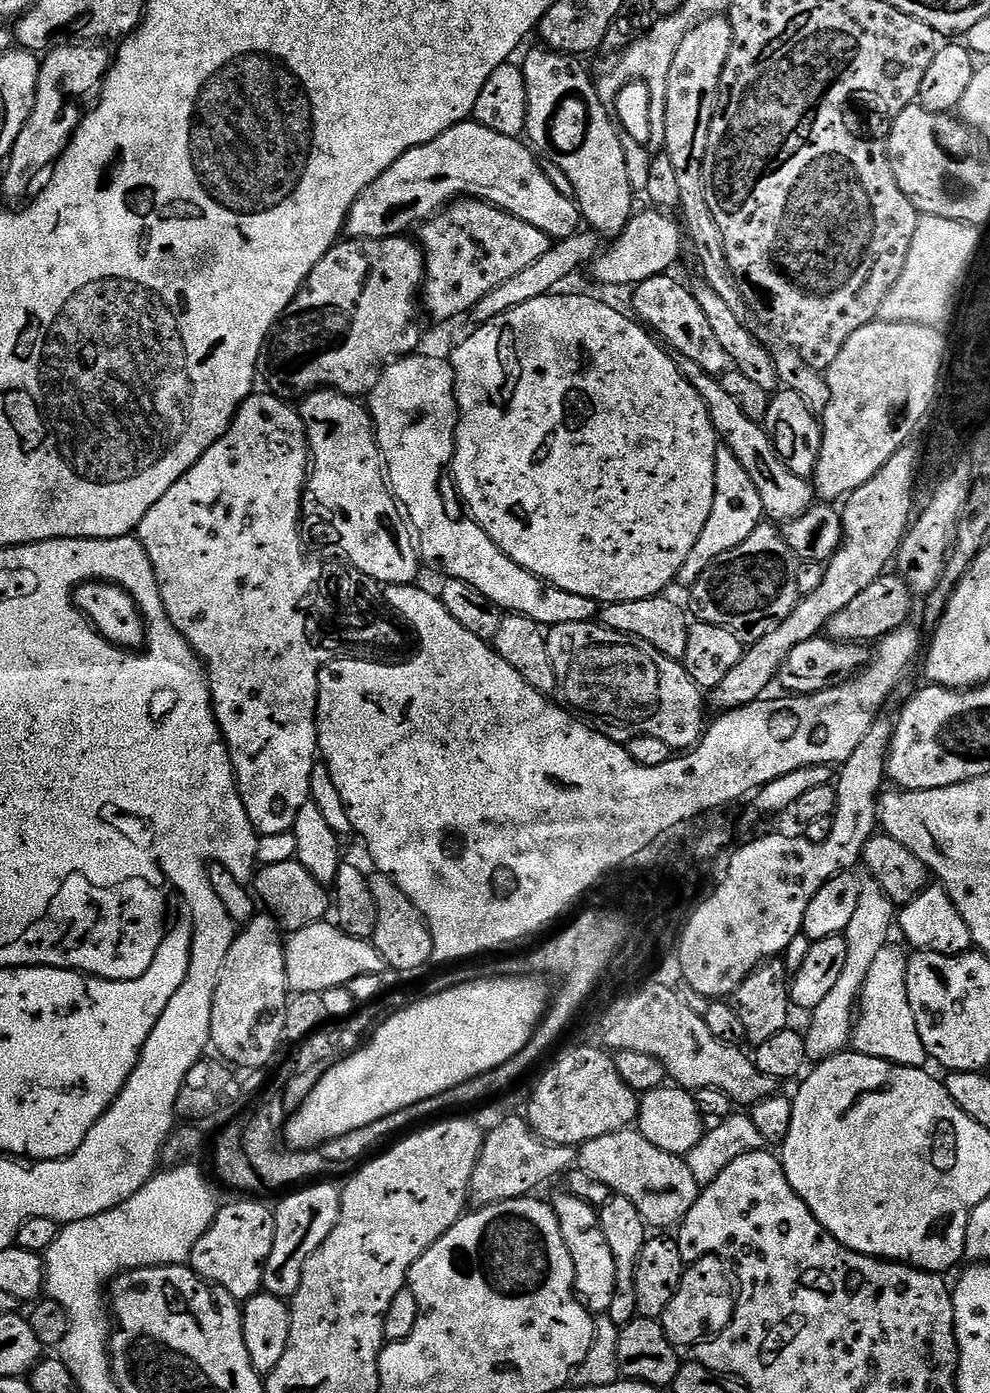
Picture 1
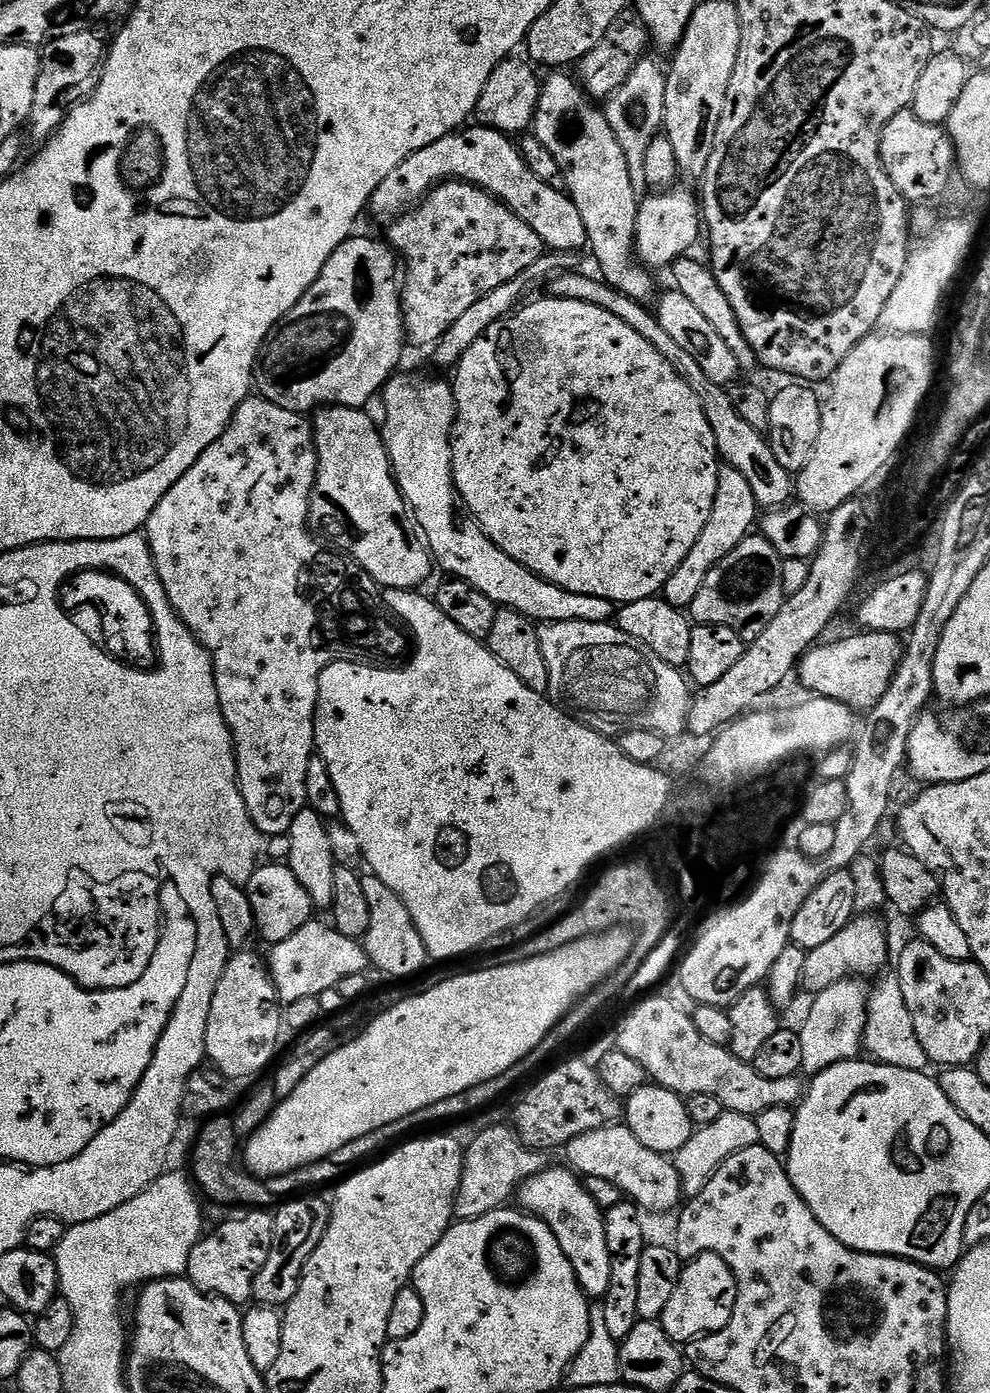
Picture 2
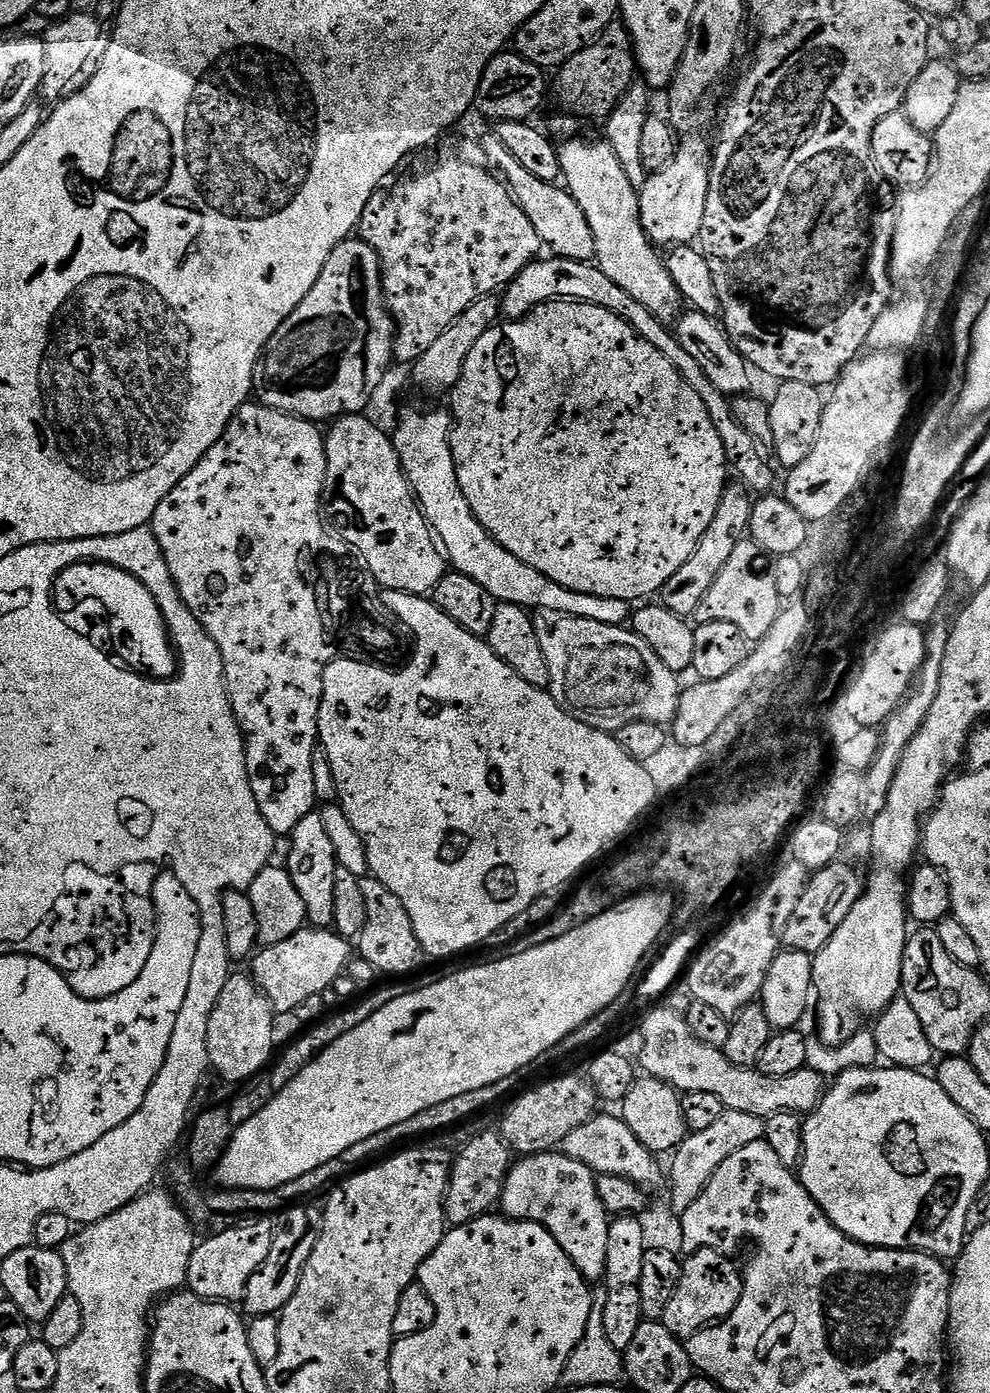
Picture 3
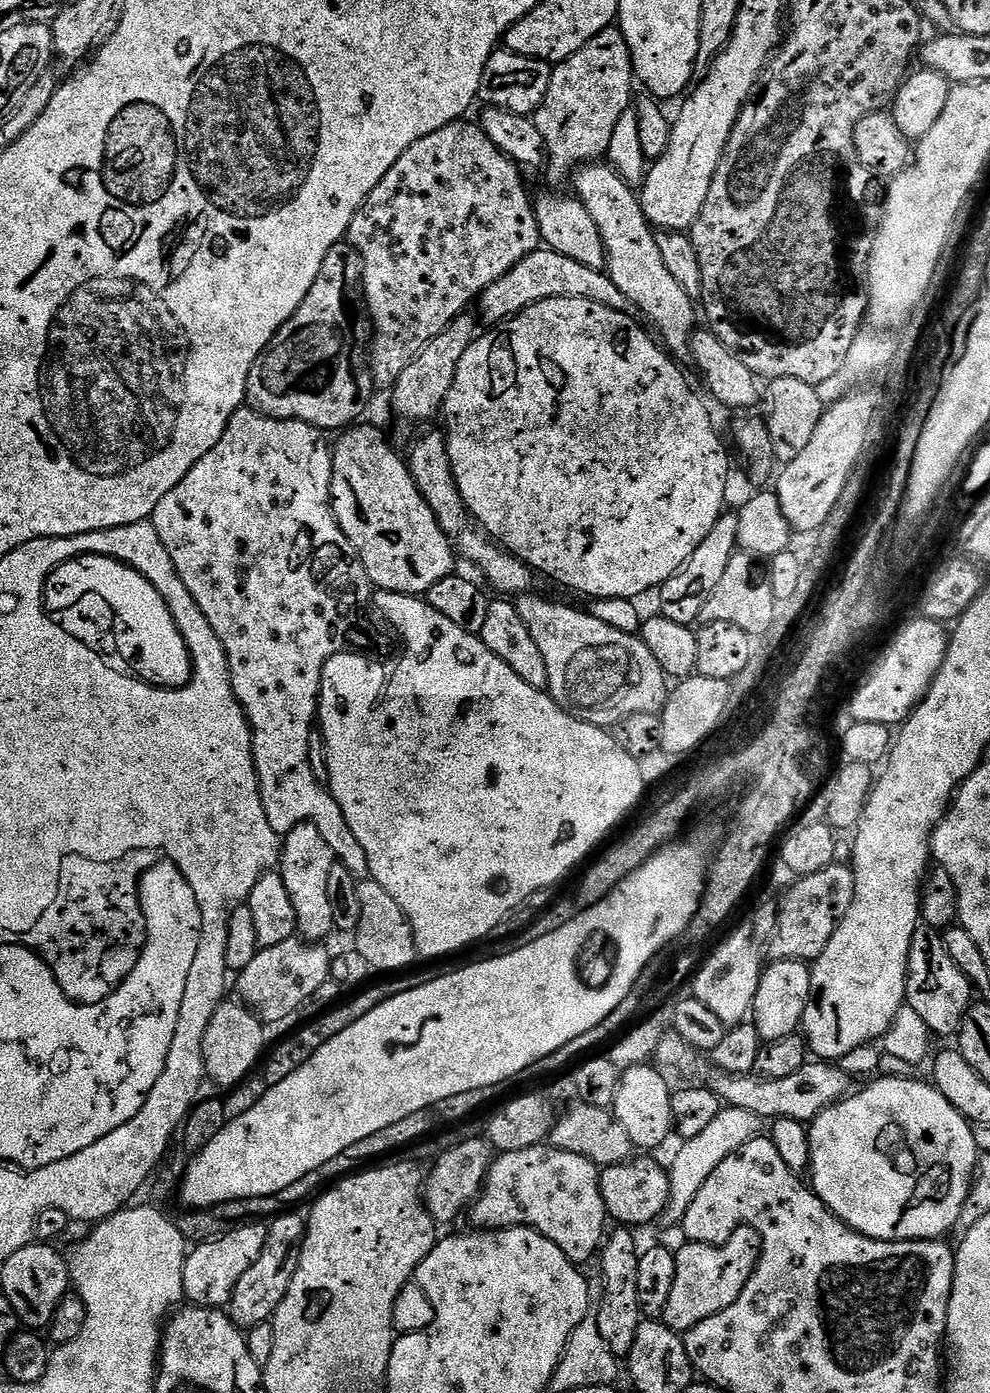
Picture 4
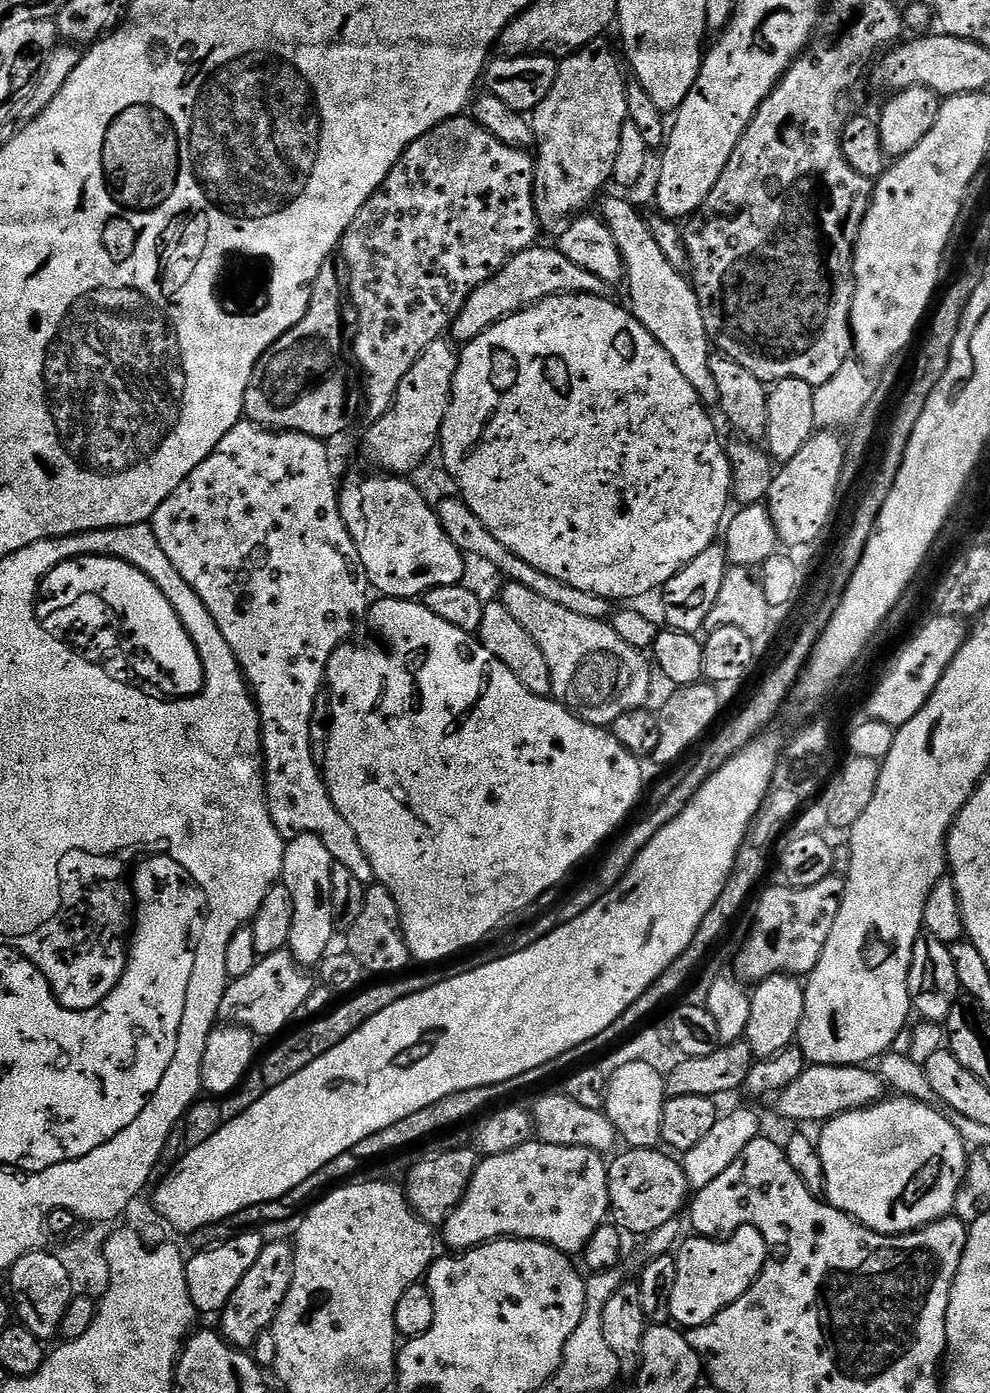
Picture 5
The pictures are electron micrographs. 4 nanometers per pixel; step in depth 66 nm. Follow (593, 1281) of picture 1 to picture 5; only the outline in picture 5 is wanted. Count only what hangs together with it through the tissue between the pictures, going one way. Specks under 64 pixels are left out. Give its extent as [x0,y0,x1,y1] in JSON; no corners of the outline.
[442,1142,609,1254]

